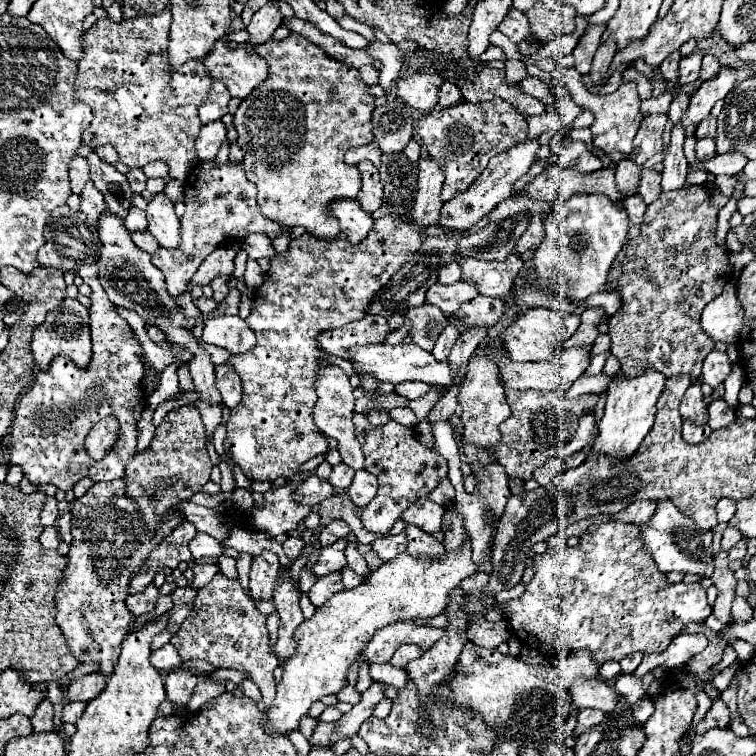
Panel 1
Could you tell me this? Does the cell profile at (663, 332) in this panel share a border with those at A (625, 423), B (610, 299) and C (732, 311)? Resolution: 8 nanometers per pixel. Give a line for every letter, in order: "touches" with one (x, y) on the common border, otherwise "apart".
A: touches (643, 373)
B: touches (621, 302)
C: touches (704, 308)

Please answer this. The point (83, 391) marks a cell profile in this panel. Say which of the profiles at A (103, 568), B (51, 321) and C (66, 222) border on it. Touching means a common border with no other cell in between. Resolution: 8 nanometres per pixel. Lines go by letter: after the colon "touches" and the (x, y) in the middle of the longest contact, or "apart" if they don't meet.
A: touches (109, 480)
B: touches (71, 359)
C: touches (86, 264)

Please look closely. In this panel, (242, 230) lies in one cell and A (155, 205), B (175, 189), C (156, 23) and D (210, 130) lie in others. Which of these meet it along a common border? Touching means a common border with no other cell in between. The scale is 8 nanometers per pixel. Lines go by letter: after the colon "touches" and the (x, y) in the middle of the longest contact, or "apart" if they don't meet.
A: touches (178, 242)
B: touches (184, 191)
C: touches (191, 171)
D: touches (206, 161)

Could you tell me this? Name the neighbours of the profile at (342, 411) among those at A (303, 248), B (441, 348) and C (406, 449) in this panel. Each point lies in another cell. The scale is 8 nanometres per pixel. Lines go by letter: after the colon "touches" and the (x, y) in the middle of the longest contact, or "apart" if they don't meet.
A: touches (316, 400)
B: apart
C: touches (358, 440)

